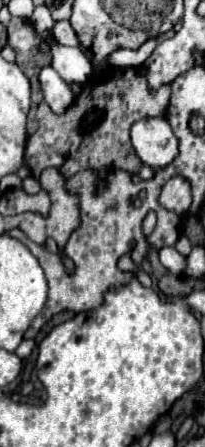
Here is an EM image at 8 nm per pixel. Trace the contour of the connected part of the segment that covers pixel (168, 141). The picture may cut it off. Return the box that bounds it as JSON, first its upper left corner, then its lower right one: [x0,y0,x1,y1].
[131,116,179,168]

